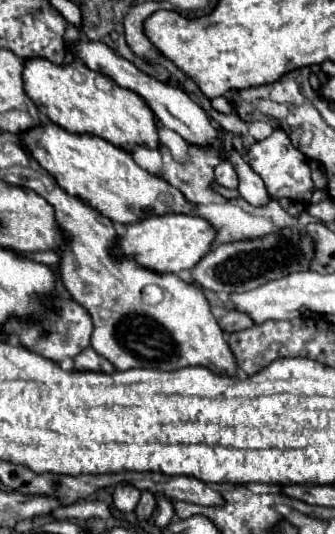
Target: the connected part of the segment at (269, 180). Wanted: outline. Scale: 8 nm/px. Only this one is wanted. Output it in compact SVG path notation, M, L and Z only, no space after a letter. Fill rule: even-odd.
M275 130L269 138L261 140L261 142L255 142L251 148L249 148L249 154L247 154L247 162L249 166L253 168L255 174L259 174L269 190L269 196L273 200L279 200L279 198L291 198L295 202L303 202L307 204L315 186L311 182L311 172L309 172L309 162L305 158L305 154L301 154L291 142L289 142L289 136L283 132L283 130Z

